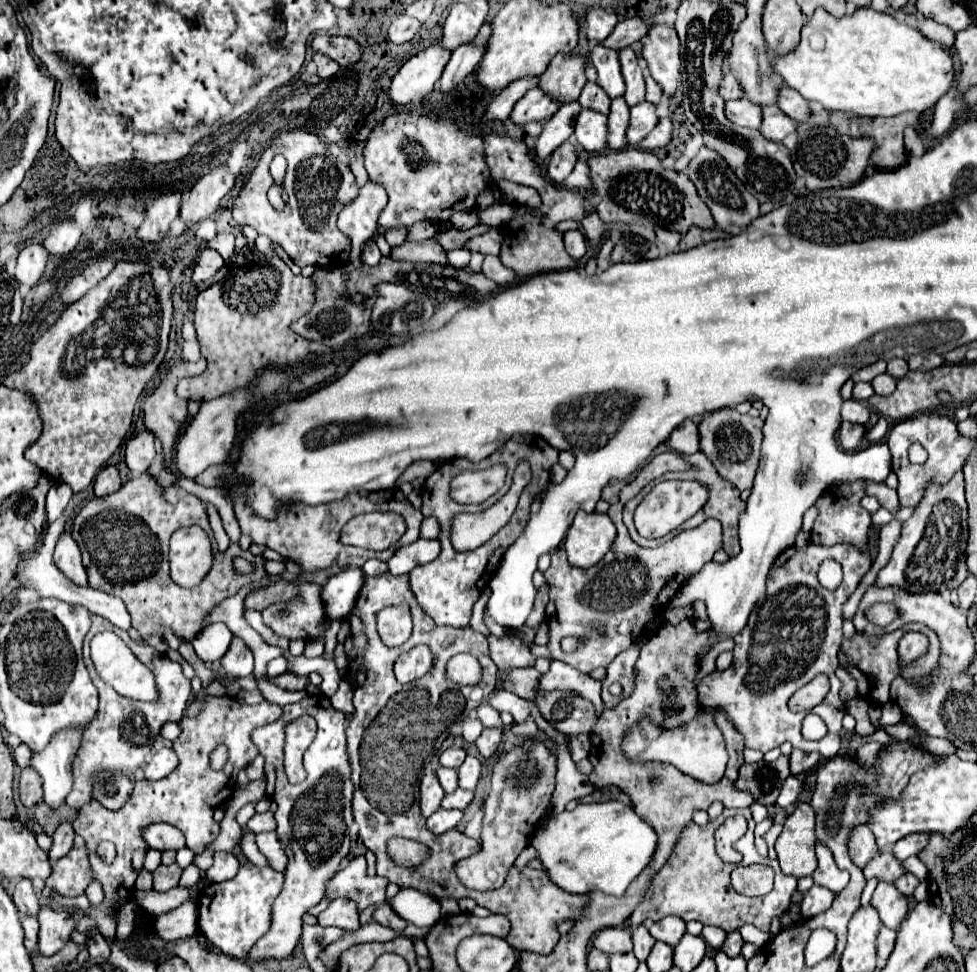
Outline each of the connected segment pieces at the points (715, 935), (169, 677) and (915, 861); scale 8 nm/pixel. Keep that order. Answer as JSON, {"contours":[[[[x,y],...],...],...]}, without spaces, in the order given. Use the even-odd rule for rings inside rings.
{"contours":[[[[704,927],[704,931],[702,931],[702,939],[710,947],[714,947],[714,949],[720,949],[722,947],[724,937],[726,937],[726,931],[724,929],[718,929],[718,927]]],[[[92,617],[92,627],[88,631],[88,635],[84,638],[84,663],[92,679],[92,682],[100,693],[100,707],[98,713],[94,717],[94,721],[88,725],[88,729],[84,731],[82,737],[82,745],[76,753],[76,759],[72,763],[72,775],[74,775],[74,785],[72,791],[66,797],[66,805],[70,805],[72,809],[80,809],[86,801],[90,801],[90,791],[92,791],[92,773],[100,771],[100,769],[120,769],[126,771],[128,775],[132,775],[132,771],[136,767],[140,767],[146,757],[150,755],[152,743],[156,741],[162,723],[166,721],[180,721],[186,705],[190,700],[190,679],[184,677],[182,667],[168,659],[166,655],[160,655],[156,649],[152,647],[140,647],[136,645],[126,631],[114,627],[110,621],[106,621],[104,617]],[[100,631],[114,631],[120,639],[124,639],[124,643],[132,649],[132,653],[152,669],[152,673],[158,679],[158,689],[162,693],[162,699],[158,699],[158,703],[144,703],[144,701],[134,701],[134,699],[126,699],[122,695],[118,695],[114,689],[106,684],[97,674],[95,667],[90,661],[90,639],[100,633]]],[[[910,857],[910,859],[906,859],[906,861],[904,861],[904,867],[906,867],[906,871],[910,871],[912,875],[916,875],[920,881],[926,881],[926,877],[928,877],[928,869],[926,869],[926,865],[924,865],[918,857]]]]}

